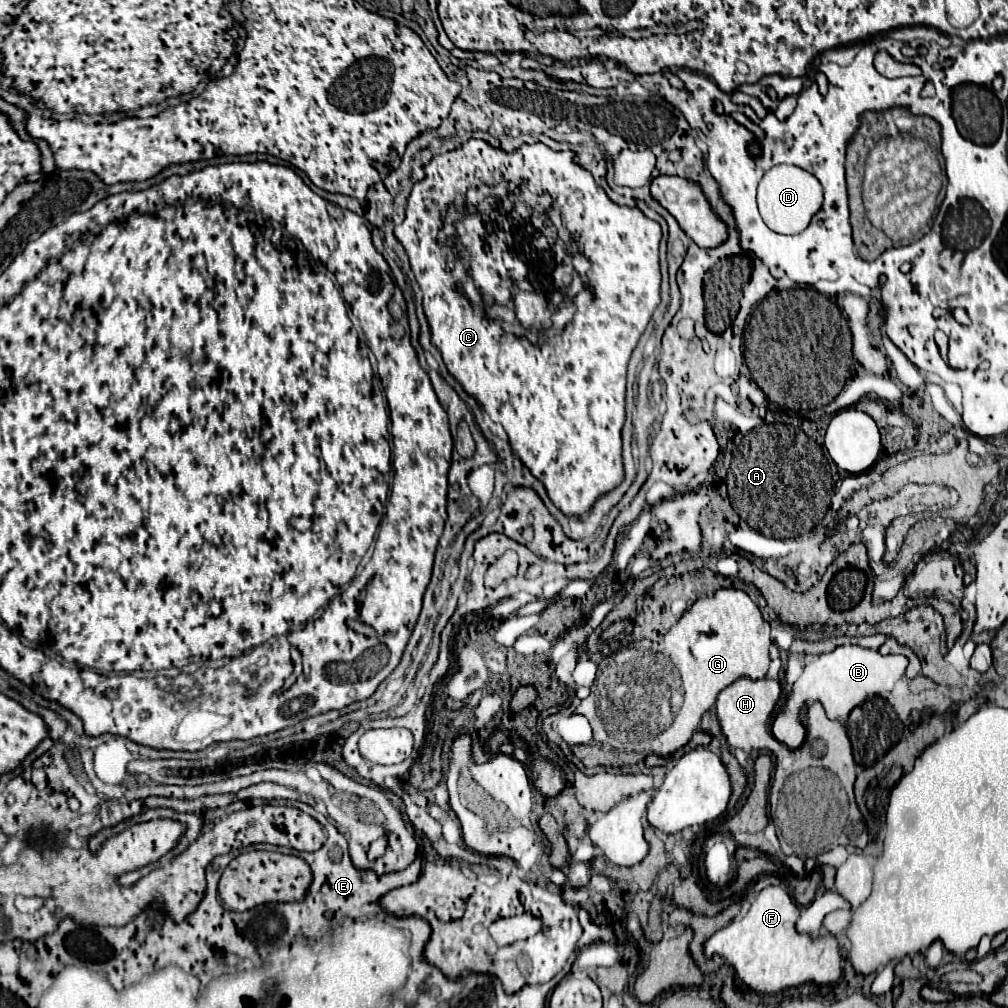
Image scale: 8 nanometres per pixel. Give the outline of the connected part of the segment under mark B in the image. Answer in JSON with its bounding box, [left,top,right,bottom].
[773,644,907,750]

